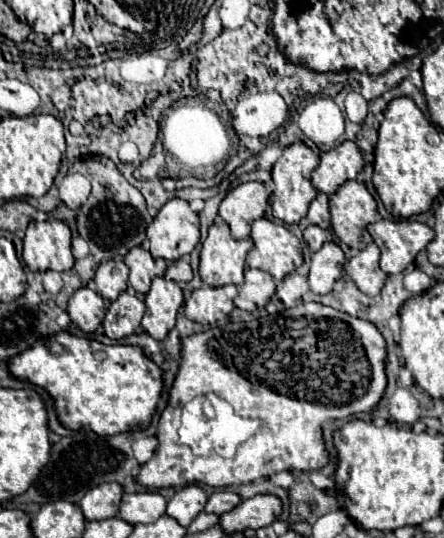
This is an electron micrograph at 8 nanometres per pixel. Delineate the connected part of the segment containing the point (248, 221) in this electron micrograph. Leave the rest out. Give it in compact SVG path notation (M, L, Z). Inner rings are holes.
M245 182L223 198L218 214L229 224L235 240L249 236L251 224L265 214L267 200L269 194L261 182Z

